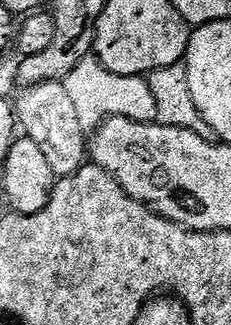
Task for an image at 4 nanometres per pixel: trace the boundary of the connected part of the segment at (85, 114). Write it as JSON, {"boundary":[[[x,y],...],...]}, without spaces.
{"boundary":[[[89,56],[70,72],[63,80],[70,101],[78,112],[78,124],[86,132],[98,129],[107,118],[129,118],[135,122],[155,122],[158,107],[154,105],[154,95],[144,76],[118,76],[101,64],[99,58]]]}

